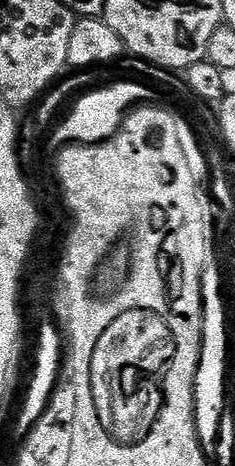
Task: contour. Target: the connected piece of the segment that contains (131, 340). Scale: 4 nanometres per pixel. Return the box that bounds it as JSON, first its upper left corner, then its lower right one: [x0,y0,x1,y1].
[92,307,176,430]

